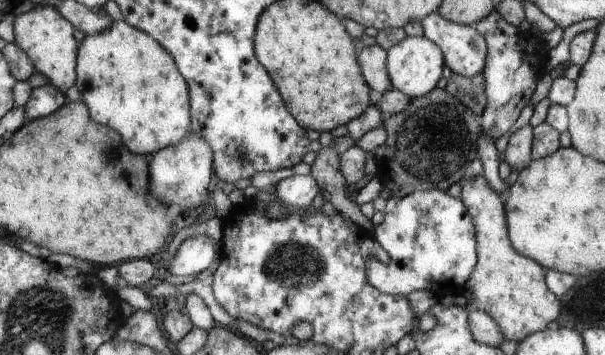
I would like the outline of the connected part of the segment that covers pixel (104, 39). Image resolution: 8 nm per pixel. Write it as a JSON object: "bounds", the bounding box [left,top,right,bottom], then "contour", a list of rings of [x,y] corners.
{"bounds":[75,21,190,154],"contour":[[[125,21],[113,22],[112,26],[96,35],[86,35],[79,48],[79,79],[75,85],[80,90],[92,116],[100,124],[116,128],[124,136],[124,144],[136,154],[156,154],[167,146],[179,143],[190,134],[189,88],[180,74],[175,60],[163,45],[148,33]]]}

